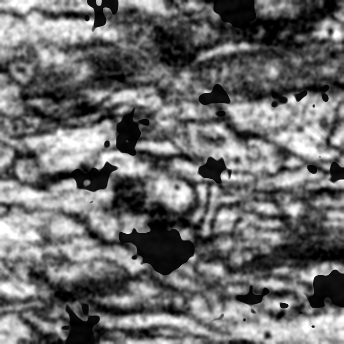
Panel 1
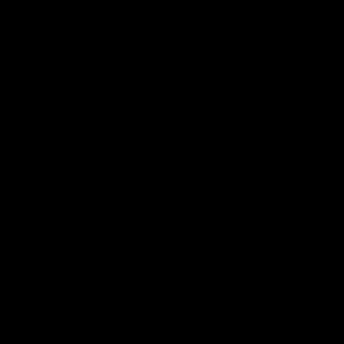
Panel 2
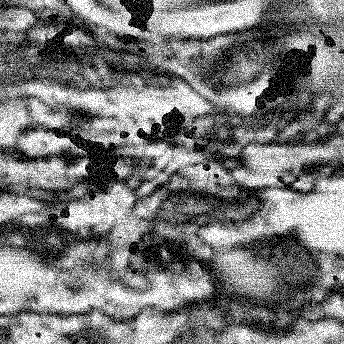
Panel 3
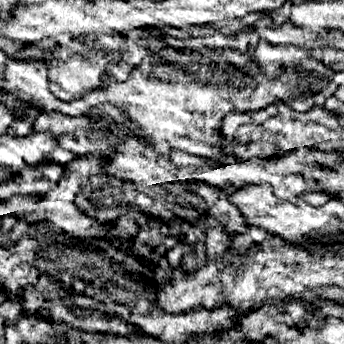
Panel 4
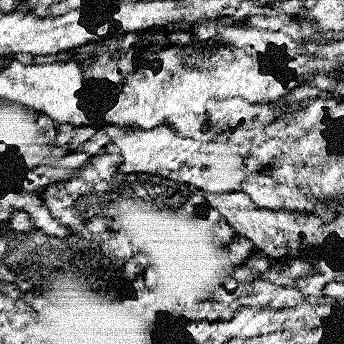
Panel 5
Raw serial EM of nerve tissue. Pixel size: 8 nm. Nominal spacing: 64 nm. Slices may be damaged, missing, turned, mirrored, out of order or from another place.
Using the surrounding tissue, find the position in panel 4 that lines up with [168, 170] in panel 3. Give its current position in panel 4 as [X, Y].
[152, 174]

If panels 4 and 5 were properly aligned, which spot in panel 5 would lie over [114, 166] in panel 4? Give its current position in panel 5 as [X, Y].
[142, 164]

